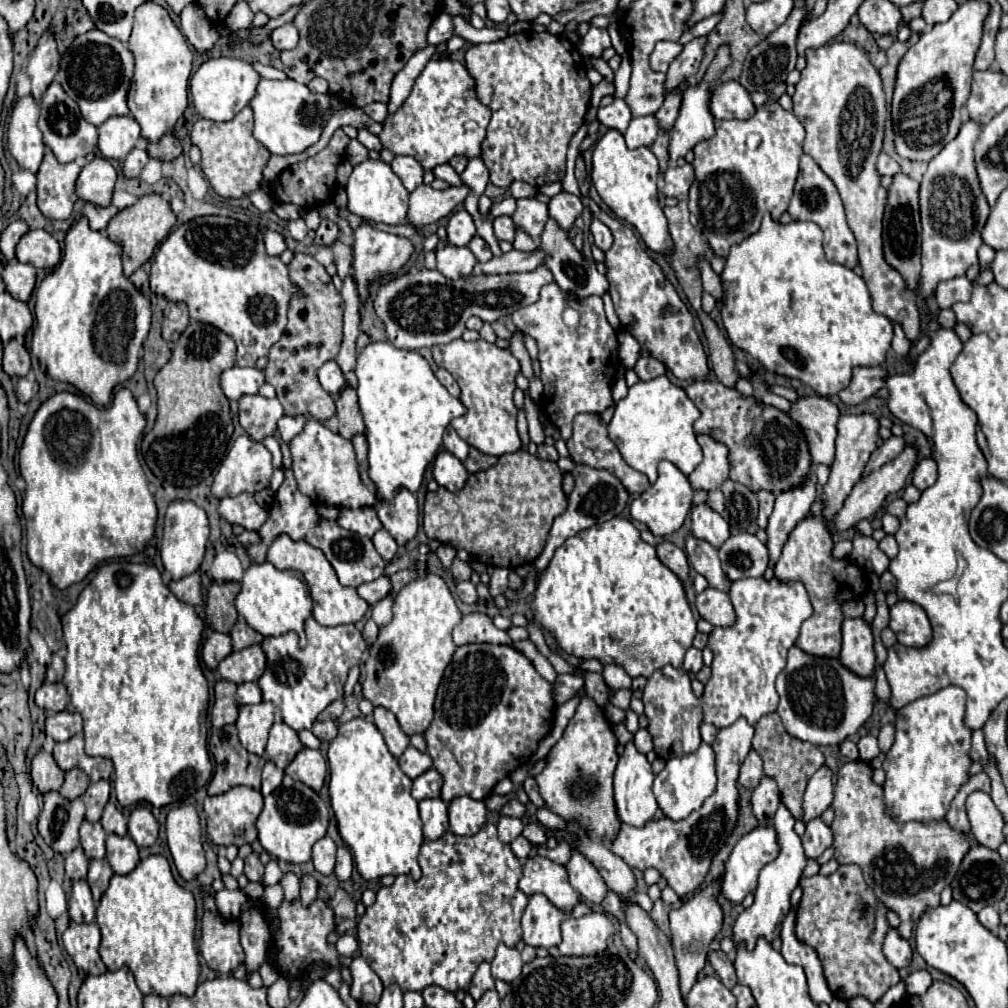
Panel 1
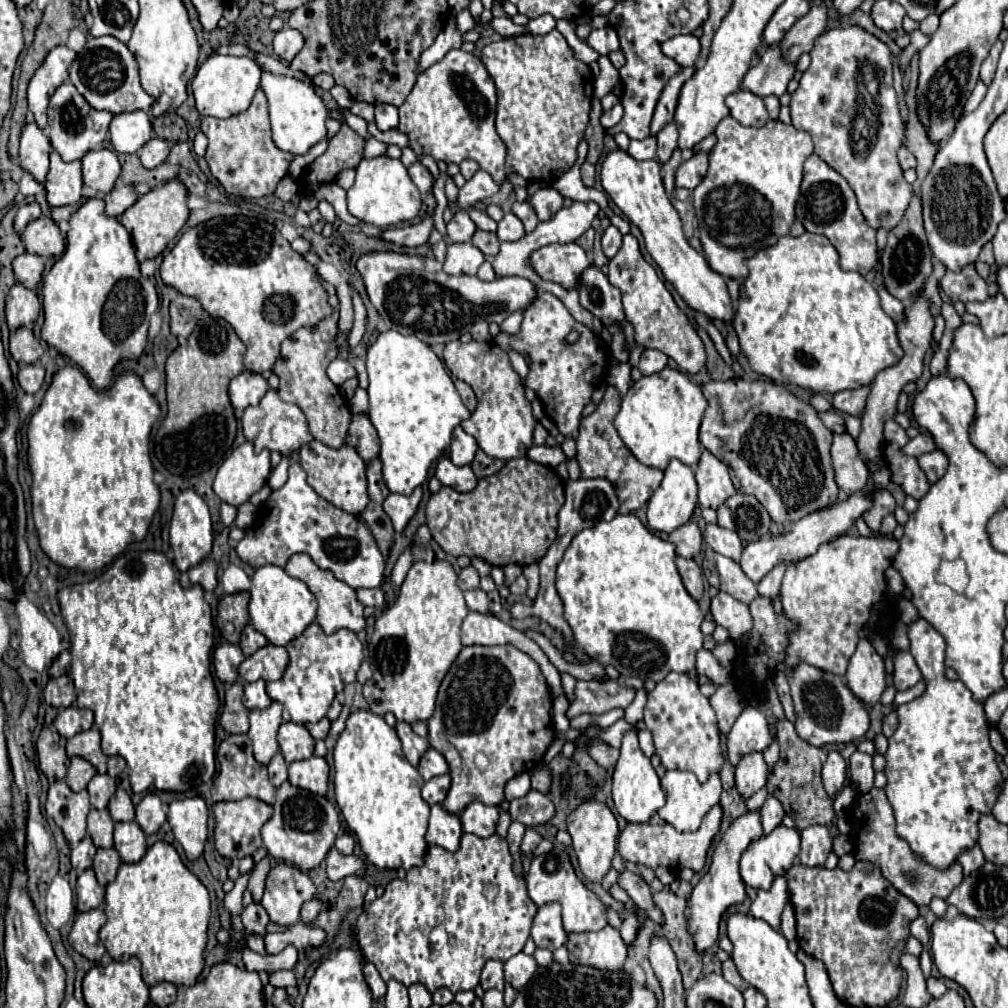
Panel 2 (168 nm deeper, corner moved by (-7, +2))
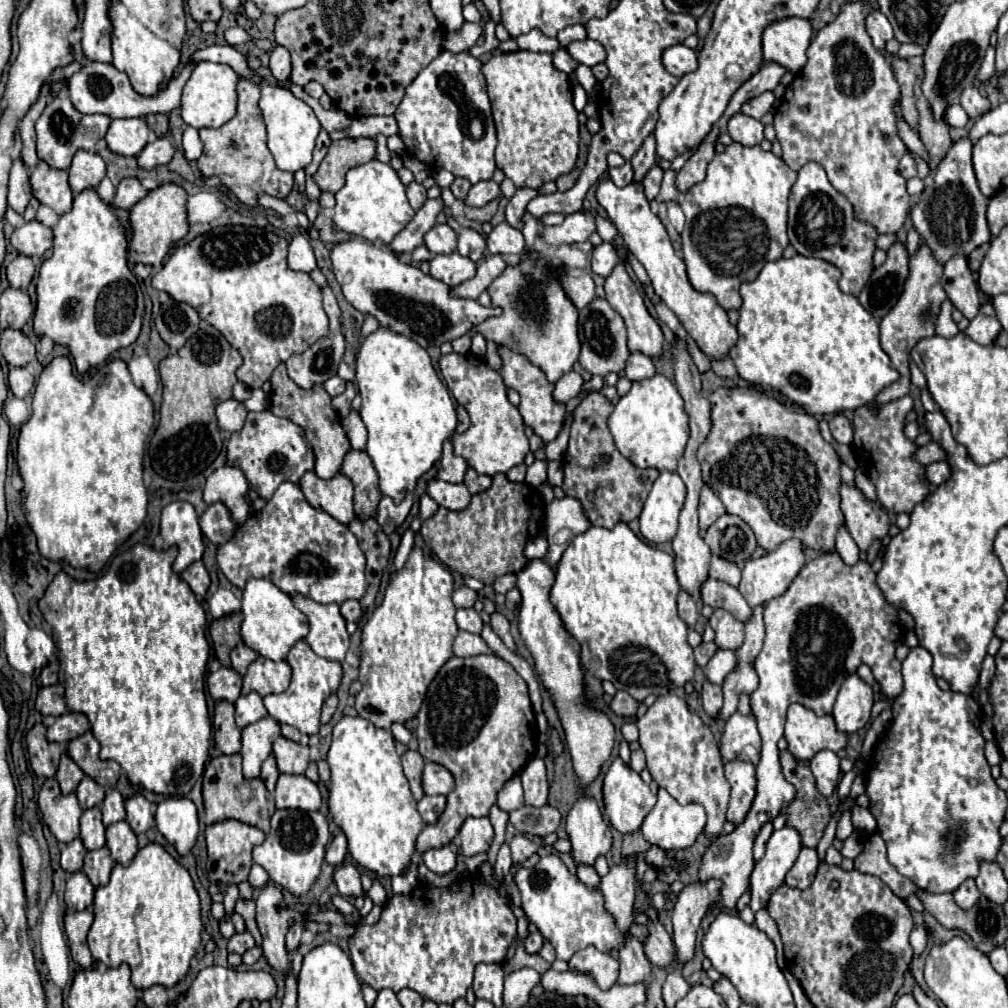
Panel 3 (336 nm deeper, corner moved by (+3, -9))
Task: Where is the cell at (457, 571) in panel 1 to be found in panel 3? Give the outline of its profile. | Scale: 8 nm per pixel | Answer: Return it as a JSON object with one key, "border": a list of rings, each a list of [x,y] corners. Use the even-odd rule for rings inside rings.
{"border":[[[467,586],[457,588],[453,592],[453,604],[455,604],[455,608],[471,608],[475,604],[475,600],[477,600],[477,592],[471,590],[471,588],[467,588]]]}

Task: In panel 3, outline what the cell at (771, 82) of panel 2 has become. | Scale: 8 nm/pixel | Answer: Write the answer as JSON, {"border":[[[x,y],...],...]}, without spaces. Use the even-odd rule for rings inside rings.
{"border":[[[763,92],[761,96],[751,98],[749,102],[745,102],[743,108],[741,108],[741,112],[747,114],[747,116],[751,116],[751,118],[757,118],[759,120],[763,114],[767,114],[771,110],[773,102],[775,102],[773,92]]]}

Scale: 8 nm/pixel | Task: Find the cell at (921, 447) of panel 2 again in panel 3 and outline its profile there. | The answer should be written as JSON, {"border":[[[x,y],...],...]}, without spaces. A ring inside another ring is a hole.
{"border":[[[929,442],[927,446],[921,446],[915,454],[915,460],[921,464],[931,464],[931,462],[939,462],[939,460],[947,460],[947,452],[943,452],[943,448],[939,448],[939,444]]]}

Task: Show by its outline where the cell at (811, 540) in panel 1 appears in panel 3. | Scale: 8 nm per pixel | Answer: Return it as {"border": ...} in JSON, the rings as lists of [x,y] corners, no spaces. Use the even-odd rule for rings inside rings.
{"border":[[[823,552],[813,562],[805,564],[799,572],[799,576],[793,580],[793,584],[787,588],[787,592],[771,602],[767,602],[763,610],[763,622],[765,622],[765,644],[755,660],[755,672],[759,676],[759,686],[755,692],[749,694],[751,698],[751,710],[759,724],[759,734],[763,740],[761,746],[761,762],[757,764],[757,796],[753,800],[753,806],[741,826],[737,826],[731,834],[721,834],[705,852],[701,868],[699,868],[699,880],[719,878],[723,880],[721,890],[721,902],[717,906],[721,908],[733,908],[741,894],[749,886],[749,876],[753,870],[753,842],[757,832],[763,824],[771,822],[771,816],[777,816],[781,810],[785,810],[793,798],[795,798],[795,786],[789,784],[783,776],[783,768],[779,762],[779,748],[777,742],[783,736],[785,726],[785,714],[791,704],[803,704],[805,708],[813,710],[817,716],[831,714],[831,708],[835,704],[837,692],[843,684],[843,680],[849,674],[855,674],[861,664],[867,664],[873,670],[875,680],[881,686],[881,694],[885,698],[897,698],[903,690],[903,678],[901,678],[901,662],[895,658],[895,648],[903,644],[903,630],[899,624],[897,610],[883,598],[881,590],[875,584],[875,572],[871,566],[863,560],[859,560],[855,566],[847,566],[837,552]]]}

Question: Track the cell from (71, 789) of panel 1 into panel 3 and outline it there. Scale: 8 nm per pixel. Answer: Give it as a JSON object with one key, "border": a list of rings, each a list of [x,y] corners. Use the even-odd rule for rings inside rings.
{"border":[[[63,752],[61,762],[59,762],[59,770],[55,774],[55,778],[57,778],[59,786],[61,786],[61,792],[63,794],[75,792],[77,786],[79,786],[79,782],[83,780],[83,776],[85,776],[83,770],[71,760],[71,756],[67,752]]]}

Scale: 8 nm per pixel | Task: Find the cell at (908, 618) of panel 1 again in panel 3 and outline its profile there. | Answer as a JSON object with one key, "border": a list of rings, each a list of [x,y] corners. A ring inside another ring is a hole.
{"border":[[[917,646],[903,660],[903,692],[893,702],[893,722],[877,746],[875,764],[867,772],[869,812],[877,820],[877,832],[887,844],[887,860],[899,874],[929,894],[955,892],[967,878],[977,878],[983,862],[995,862],[1003,844],[999,828],[1007,812],[1007,796],[995,784],[985,760],[985,738],[981,736],[981,706],[973,696],[943,692],[931,672],[931,654]]]}

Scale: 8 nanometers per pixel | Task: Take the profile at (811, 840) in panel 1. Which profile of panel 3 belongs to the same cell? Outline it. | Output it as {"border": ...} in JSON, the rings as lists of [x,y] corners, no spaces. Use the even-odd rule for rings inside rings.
{"border":[[[801,848],[795,866],[785,876],[785,884],[791,888],[799,888],[799,890],[809,888],[815,878],[817,866],[819,866],[817,852],[813,848]]]}

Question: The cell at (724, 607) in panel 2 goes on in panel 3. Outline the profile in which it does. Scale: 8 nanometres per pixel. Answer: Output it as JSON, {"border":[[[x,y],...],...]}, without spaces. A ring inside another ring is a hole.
{"border":[[[717,608],[709,618],[709,624],[715,630],[715,644],[719,648],[737,650],[743,644],[743,624],[735,620],[727,610]]]}

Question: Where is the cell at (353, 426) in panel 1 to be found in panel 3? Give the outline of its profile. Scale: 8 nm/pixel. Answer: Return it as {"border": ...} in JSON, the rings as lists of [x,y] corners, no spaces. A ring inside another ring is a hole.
{"border":[[[351,450],[345,460],[341,474],[347,476],[355,486],[355,514],[359,520],[367,520],[367,516],[377,514],[377,504],[381,500],[379,478],[371,464],[371,458],[365,452]]]}

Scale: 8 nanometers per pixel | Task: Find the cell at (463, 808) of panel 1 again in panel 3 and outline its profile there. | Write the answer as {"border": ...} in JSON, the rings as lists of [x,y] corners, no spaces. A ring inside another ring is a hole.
{"border":[[[467,818],[461,826],[461,852],[465,856],[475,856],[487,852],[493,840],[493,826],[489,818]]]}

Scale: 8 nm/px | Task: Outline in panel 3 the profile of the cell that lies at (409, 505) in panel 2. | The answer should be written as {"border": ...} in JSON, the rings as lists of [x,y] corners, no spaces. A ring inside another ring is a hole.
{"border":[[[407,494],[401,504],[395,504],[389,496],[383,496],[381,498],[379,510],[377,510],[377,522],[379,522],[379,526],[383,528],[385,534],[391,534],[397,526],[403,524],[403,520],[407,518],[407,514],[409,514],[413,503],[413,494]]]}

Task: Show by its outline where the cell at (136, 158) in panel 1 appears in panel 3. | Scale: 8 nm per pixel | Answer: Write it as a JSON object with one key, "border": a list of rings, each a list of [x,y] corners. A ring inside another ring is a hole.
{"border":[[[161,136],[161,138],[149,142],[141,150],[141,154],[137,156],[137,160],[139,160],[141,168],[157,168],[157,166],[169,164],[171,158],[173,158],[173,154],[175,154],[175,148],[171,144],[171,138],[169,136]]]}

